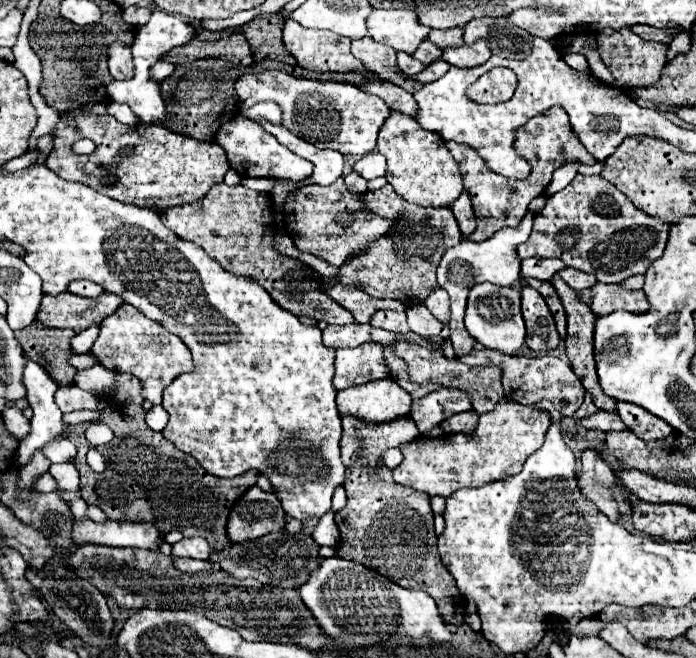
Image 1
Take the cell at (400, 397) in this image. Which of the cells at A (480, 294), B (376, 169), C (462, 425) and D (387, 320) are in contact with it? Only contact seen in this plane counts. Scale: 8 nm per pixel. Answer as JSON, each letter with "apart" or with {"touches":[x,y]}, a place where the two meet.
{"A":"apart","B":"apart","C":"apart","D":"apart"}

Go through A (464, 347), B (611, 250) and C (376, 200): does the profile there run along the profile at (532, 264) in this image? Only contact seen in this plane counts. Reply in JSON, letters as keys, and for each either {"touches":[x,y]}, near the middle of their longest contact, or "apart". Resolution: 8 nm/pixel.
{"A":{"touches":[519,269]},"B":{"touches":[547,258]},"C":"apart"}

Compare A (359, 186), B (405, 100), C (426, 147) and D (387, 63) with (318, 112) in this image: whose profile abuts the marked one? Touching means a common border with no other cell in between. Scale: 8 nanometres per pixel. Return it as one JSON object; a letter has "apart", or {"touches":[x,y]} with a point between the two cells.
{"A":"apart","B":{"touches":[376,95]},"C":{"touches":[379,130]},"D":"apart"}

